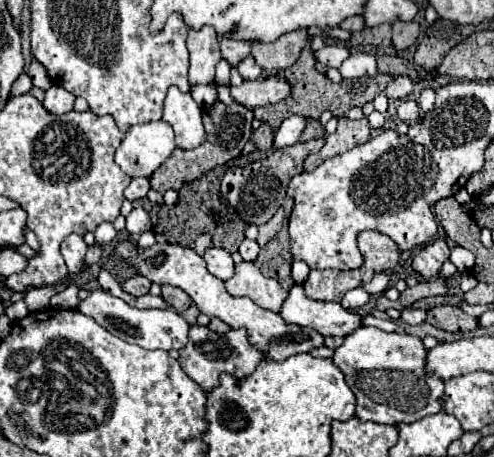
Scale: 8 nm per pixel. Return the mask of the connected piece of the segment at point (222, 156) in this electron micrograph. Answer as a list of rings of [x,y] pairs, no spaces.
[[[231,103],[223,109],[223,115],[217,119],[205,119],[207,113],[203,113],[203,123],[205,123],[205,143],[201,143],[199,147],[191,149],[191,151],[183,151],[183,149],[175,149],[173,155],[151,175],[151,189],[165,193],[167,189],[181,189],[183,183],[195,181],[201,175],[205,175],[207,171],[211,171],[217,165],[225,165],[227,161],[235,159],[237,155],[241,155],[243,145],[251,139],[251,123],[253,123],[253,111],[249,107],[243,107],[241,103]]]

